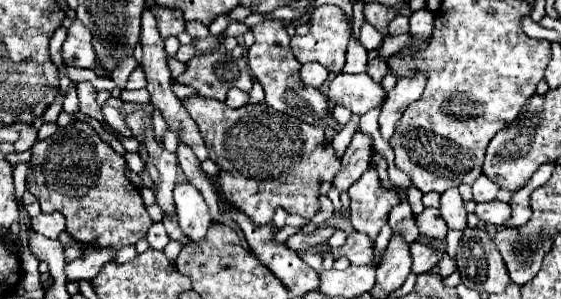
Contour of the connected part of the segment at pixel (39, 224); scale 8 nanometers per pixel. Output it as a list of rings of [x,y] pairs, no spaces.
[[[40,213],[32,217],[32,229],[48,239],[58,239],[64,231],[64,215],[60,213]]]

